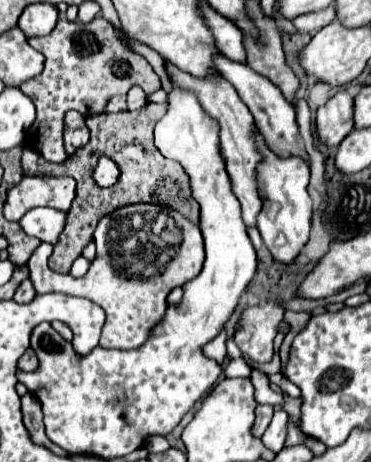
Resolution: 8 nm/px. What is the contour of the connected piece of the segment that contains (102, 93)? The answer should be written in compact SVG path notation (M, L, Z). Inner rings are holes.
M100 16L90 24L60 20L48 36L28 38L28 42L32 48L46 56L46 62L44 70L30 82L24 82L20 90L30 96L36 106L36 122L32 124L30 148L42 154L42 158L48 162L64 162L68 158L62 142L62 122L68 110L86 112L84 116L98 114L104 110L110 96L126 94L130 86L138 84L146 92L160 88L160 78L152 66L140 54L128 50L118 38L114 26Z

